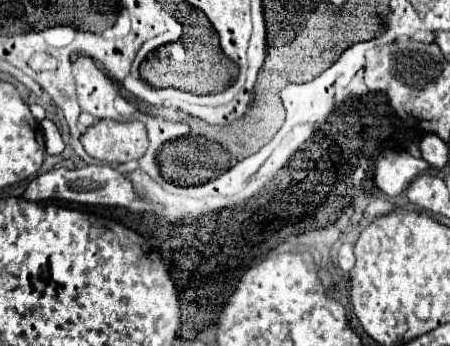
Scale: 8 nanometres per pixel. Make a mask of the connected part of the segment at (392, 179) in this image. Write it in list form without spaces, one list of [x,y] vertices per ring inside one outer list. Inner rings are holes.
[[[405,150],[383,152],[383,156],[375,158],[375,184],[381,192],[395,198],[411,184],[413,178],[429,170],[431,166],[423,158],[415,158]]]

